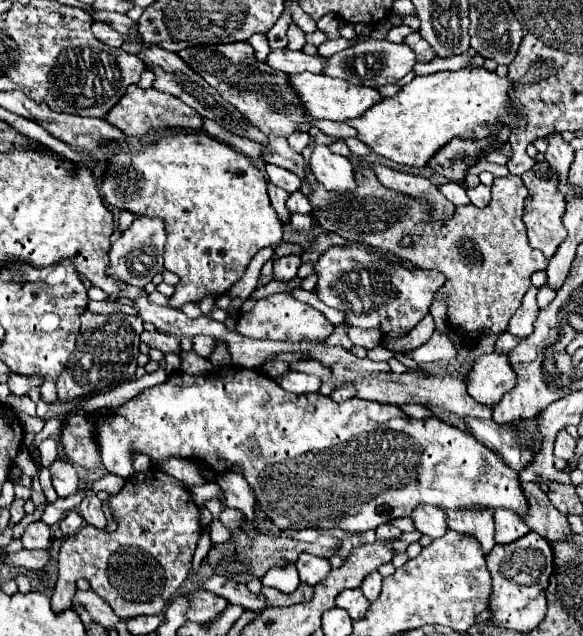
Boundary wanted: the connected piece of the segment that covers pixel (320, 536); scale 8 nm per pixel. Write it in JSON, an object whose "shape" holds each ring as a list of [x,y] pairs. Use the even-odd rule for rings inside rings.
{"shape":[[[303,529],[303,531],[285,531],[281,537],[257,533],[255,539],[249,539],[245,533],[239,533],[237,539],[231,539],[221,545],[213,545],[211,551],[207,553],[207,561],[215,573],[231,577],[239,583],[247,583],[251,577],[261,579],[267,573],[267,569],[271,569],[271,567],[283,567],[291,561],[297,561],[301,551],[307,551],[307,553],[319,555],[319,557],[331,557],[331,555],[347,557],[351,553],[351,549],[361,547],[365,543],[373,543],[373,541],[375,541],[375,531],[349,533],[349,531],[341,531],[341,529],[327,529],[327,531]]]}

